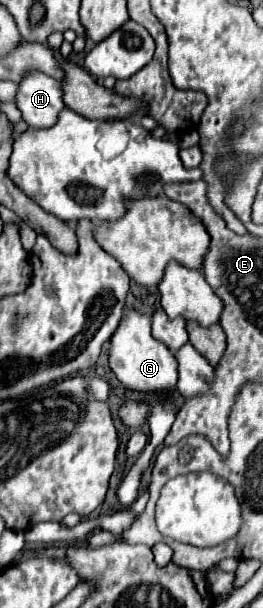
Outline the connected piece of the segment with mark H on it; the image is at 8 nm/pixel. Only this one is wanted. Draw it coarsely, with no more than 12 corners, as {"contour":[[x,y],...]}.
{"contour":[[41,72],[19,84],[31,128],[51,128],[65,108],[61,84]]}

